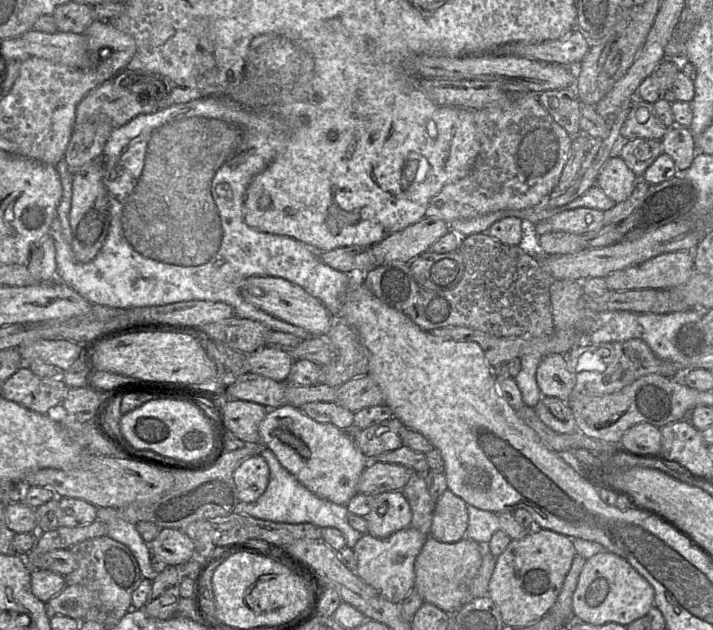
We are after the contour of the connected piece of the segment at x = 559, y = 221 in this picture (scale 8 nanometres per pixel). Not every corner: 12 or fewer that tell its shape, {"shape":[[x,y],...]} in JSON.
{"shape":[[576,208],[535,224],[548,232],[583,235],[604,226],[604,212]]}

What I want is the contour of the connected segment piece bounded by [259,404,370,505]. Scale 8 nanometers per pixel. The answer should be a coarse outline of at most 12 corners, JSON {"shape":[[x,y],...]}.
{"shape":[[290,404],[260,442],[320,498],[346,505],[370,463],[353,437]]}

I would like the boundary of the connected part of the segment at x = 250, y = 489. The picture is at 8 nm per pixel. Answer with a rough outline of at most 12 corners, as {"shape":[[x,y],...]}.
{"shape":[[261,455],[242,461],[233,473],[239,502],[265,492],[268,463]]}

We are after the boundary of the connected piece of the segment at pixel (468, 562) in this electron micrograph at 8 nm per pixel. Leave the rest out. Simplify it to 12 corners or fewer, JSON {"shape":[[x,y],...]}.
{"shape":[[428,536],[414,563],[424,602],[455,613],[471,598],[479,543]]}

